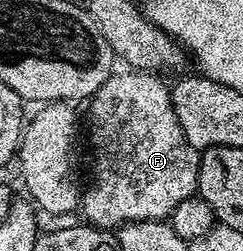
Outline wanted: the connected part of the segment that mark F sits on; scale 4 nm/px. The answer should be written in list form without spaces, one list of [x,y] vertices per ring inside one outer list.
[[[126,71],[130,73],[115,72],[106,80],[94,96],[89,98],[90,105],[90,145],[94,148],[94,166],[90,169],[90,182],[87,183],[86,189],[80,193],[80,213],[83,213],[85,220],[97,229],[117,230],[123,225],[128,225],[132,221],[166,221],[170,212],[184,199],[195,196],[198,191],[198,172],[200,171],[201,152],[194,149],[186,142],[184,131],[181,130],[180,123],[177,122],[176,111],[173,110],[172,99],[170,98],[171,90],[168,85],[161,81],[161,76],[155,75],[150,71]]]

